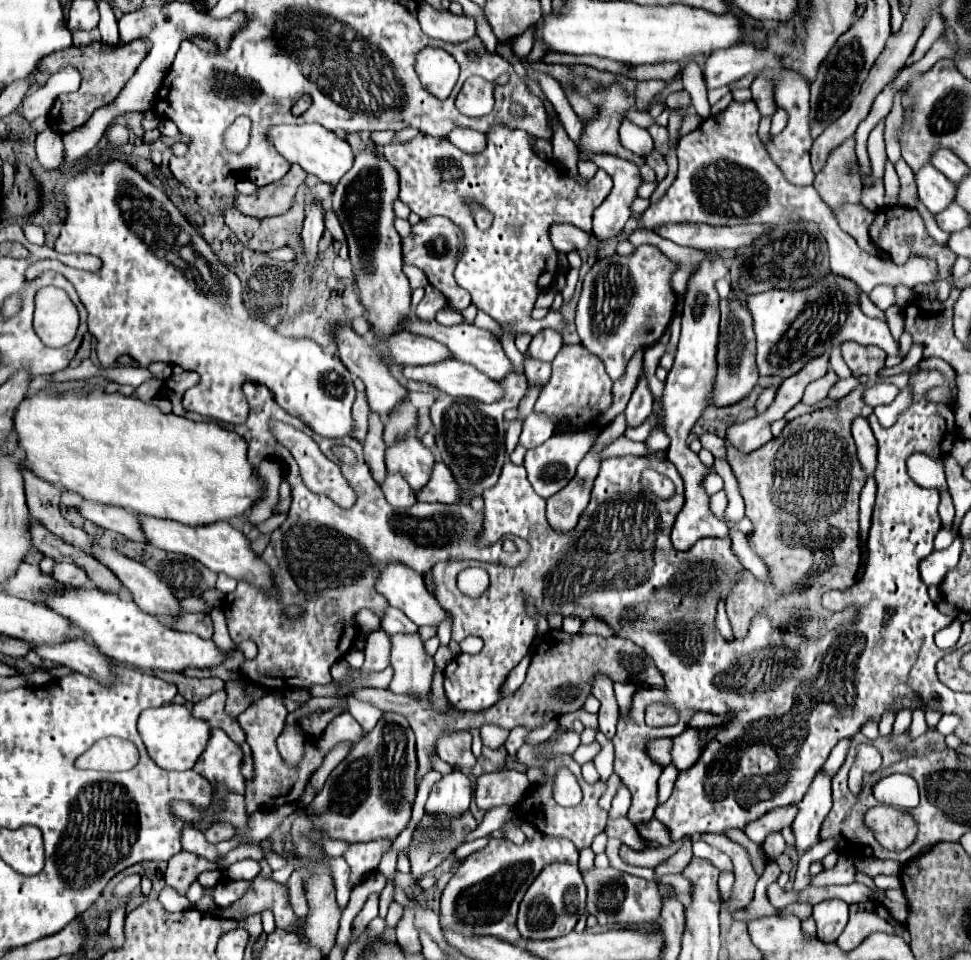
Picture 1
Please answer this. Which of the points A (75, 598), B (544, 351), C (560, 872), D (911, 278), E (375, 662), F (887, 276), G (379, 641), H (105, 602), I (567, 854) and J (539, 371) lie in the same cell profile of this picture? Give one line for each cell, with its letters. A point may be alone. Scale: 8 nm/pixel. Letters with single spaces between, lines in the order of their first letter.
A H
B
C
D F
E G
I
J

